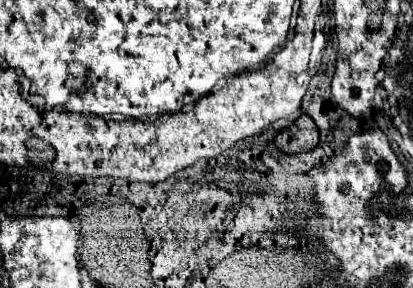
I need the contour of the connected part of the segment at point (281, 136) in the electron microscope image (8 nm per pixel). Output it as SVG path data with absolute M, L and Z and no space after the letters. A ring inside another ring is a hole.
M301 114L291 126L287 126L275 136L275 146L289 154L311 150L317 146L317 142L319 142L317 126L307 114Z

